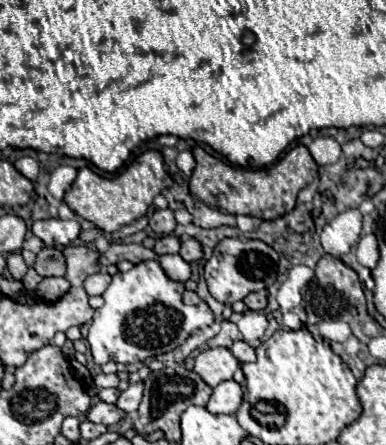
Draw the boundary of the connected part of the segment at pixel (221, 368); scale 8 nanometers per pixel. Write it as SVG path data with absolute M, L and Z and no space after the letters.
M224 347L202 351L196 357L196 363L194 363L194 371L210 387L216 387L220 381L232 379L236 367L238 367L238 359L228 349L224 349Z

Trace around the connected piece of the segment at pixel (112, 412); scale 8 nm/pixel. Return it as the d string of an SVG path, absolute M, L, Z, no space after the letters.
M98 401L90 411L88 411L88 421L92 423L102 423L106 427L116 425L118 421L122 421L126 417L126 413L122 409L118 409L116 405L108 405L104 401Z

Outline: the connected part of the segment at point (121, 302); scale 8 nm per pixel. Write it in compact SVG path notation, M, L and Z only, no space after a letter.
M142 261L126 273L116 273L112 277L112 283L108 285L108 289L102 295L104 305L100 309L96 309L94 321L88 331L88 343L92 349L94 361L98 365L104 365L108 361L138 363L148 357L158 357L162 353L168 353L168 351L174 351L176 347L180 347L194 331L212 325L214 315L212 315L210 307L204 303L202 305L186 305L182 301L182 293L184 293L184 283L170 279L158 261Z

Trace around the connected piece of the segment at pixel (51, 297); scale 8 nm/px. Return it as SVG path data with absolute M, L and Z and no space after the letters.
M45 277L38 285L38 295L44 301L56 301L68 291L68 281L63 277Z

